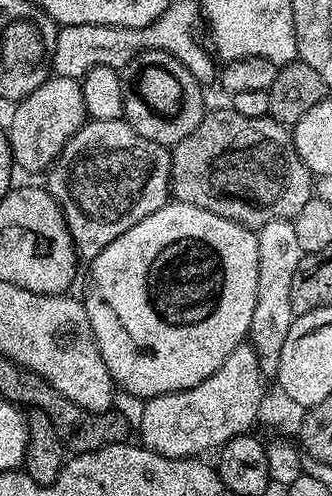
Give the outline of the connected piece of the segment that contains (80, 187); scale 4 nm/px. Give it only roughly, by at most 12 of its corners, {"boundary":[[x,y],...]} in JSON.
{"boundary":[[89,119],[47,169],[92,261],[169,203],[171,151]]}

